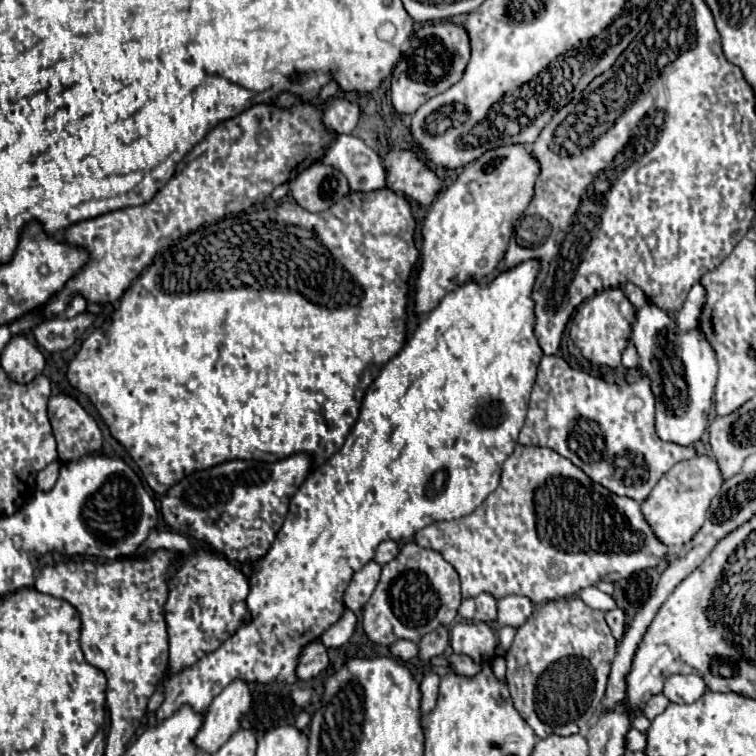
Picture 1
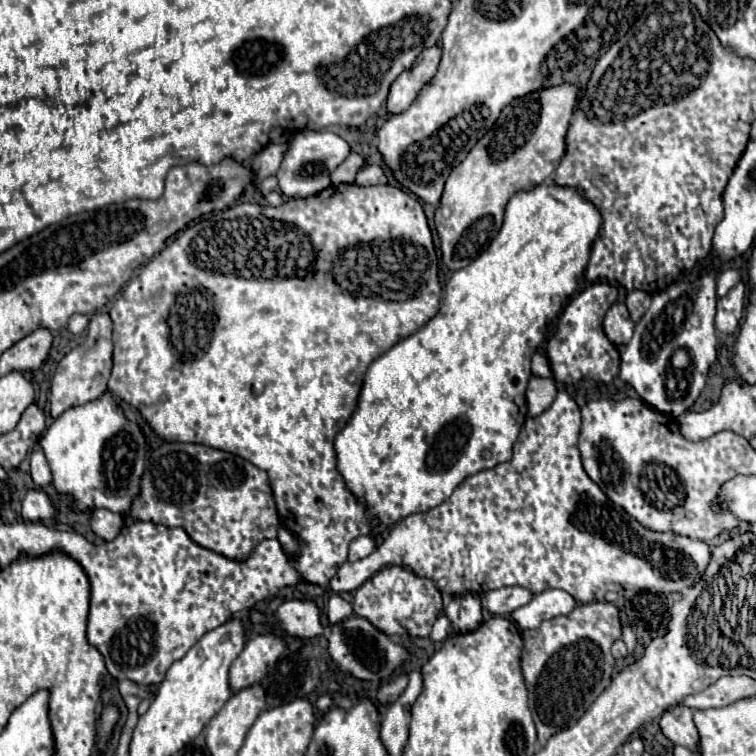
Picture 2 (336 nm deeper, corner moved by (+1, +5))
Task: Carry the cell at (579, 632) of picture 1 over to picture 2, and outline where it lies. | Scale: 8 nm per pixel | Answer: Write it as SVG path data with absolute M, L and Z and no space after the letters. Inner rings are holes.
M596 601L596 603L586 603L586 605L576 605L574 611L568 615L558 615L552 619L542 621L540 627L522 631L522 655L520 655L520 667L524 675L524 683L528 689L528 705L538 729L538 741L540 745L546 745L546 741L570 727L574 721L578 721L584 711L596 701L596 697L606 689L608 681L612 679L612 669L616 665L610 647L612 643L620 637L620 617L618 609L612 603L606 601Z

